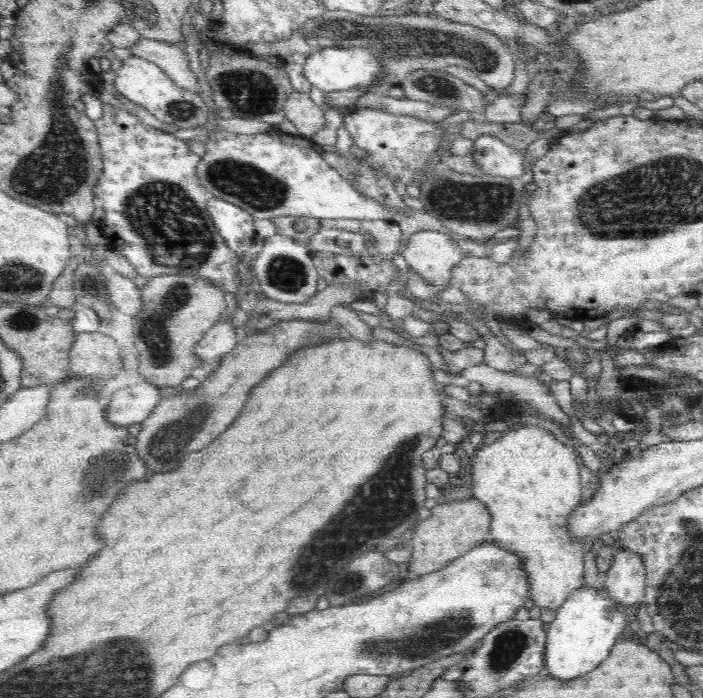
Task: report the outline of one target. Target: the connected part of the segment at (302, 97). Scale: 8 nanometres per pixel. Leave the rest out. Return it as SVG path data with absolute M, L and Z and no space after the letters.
M294 91L288 96L283 110L286 121L294 124L302 137L310 139L325 125L323 108L316 106L309 94Z

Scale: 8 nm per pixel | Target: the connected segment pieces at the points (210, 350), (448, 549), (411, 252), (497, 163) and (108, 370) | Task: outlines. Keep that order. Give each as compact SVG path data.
M217 322L203 340L192 348L192 354L201 360L202 365L220 363L223 356L236 345L236 332L232 322Z
M475 498L445 501L430 511L431 515L415 526L413 537L408 544L411 557L407 570L410 572L420 575L436 572L476 545L490 541L492 537L489 531L491 514L487 506Z
M420 230L407 240L400 254L408 266L420 274L426 285L444 290L450 284L452 268L464 253L452 236L434 230Z
M480 135L474 141L470 153L476 167L488 175L500 175L506 178L518 178L524 174L523 154L510 148L498 137Z
M101 330L80 333L69 350L69 371L77 377L114 378L125 370L124 357L116 342Z

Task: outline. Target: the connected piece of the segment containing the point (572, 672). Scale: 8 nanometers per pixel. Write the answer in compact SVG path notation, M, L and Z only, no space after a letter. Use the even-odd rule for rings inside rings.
M584 586L572 592L560 605L555 619L546 628L547 674L564 682L588 674L608 658L610 649L622 638L622 632L628 623L635 624L634 611L614 602L604 589L597 591Z

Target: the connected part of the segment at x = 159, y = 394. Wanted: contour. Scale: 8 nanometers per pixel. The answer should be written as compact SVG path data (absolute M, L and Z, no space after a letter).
M142 382L118 390L108 404L108 420L112 425L129 426L141 423L156 408L165 394L158 384Z

